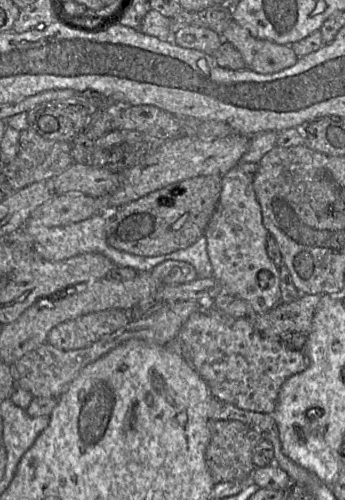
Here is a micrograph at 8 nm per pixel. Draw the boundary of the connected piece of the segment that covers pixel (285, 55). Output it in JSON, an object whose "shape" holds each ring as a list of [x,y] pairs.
{"shape":[[[232,19],[221,37],[241,53],[246,68],[257,73],[277,73],[293,66],[299,59],[289,45],[257,39]]]}

